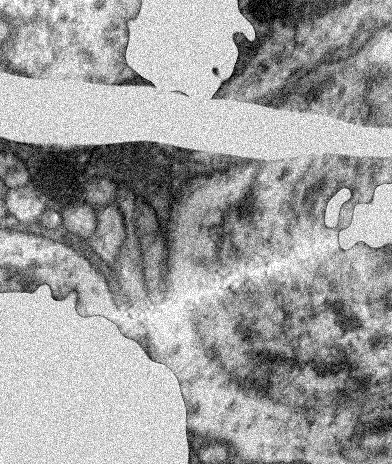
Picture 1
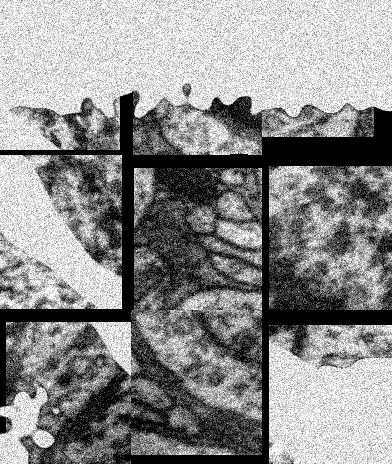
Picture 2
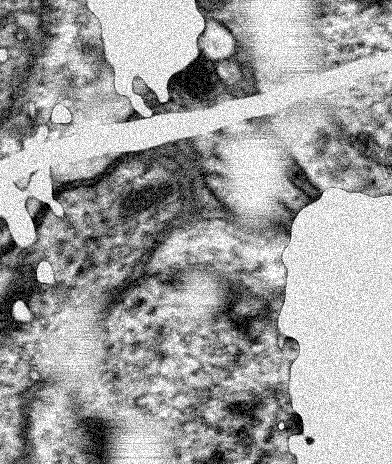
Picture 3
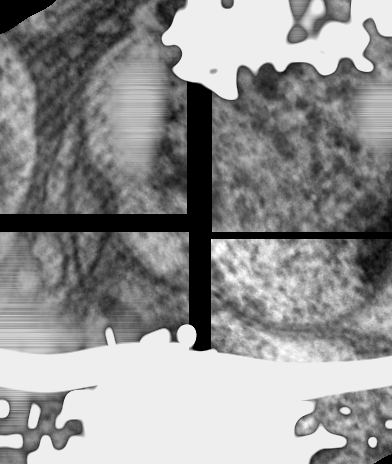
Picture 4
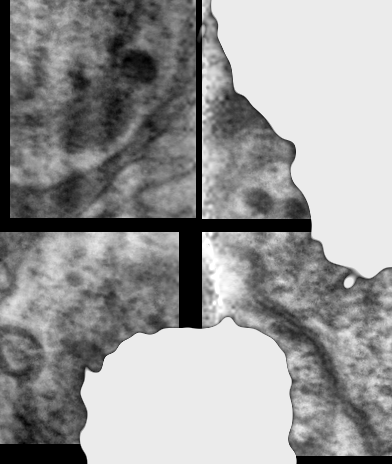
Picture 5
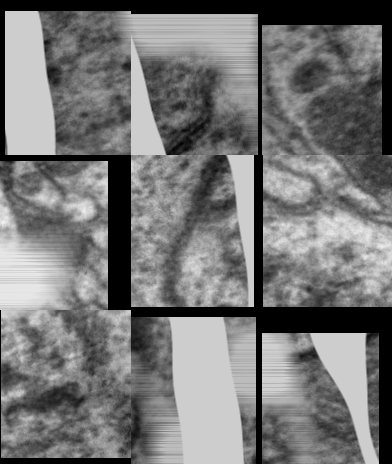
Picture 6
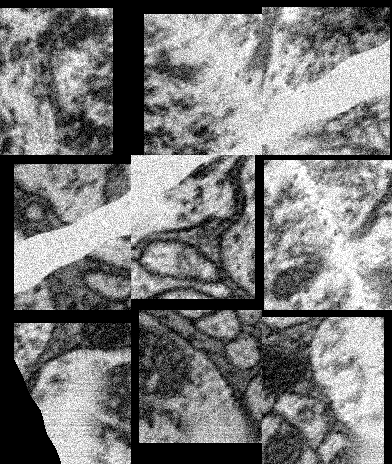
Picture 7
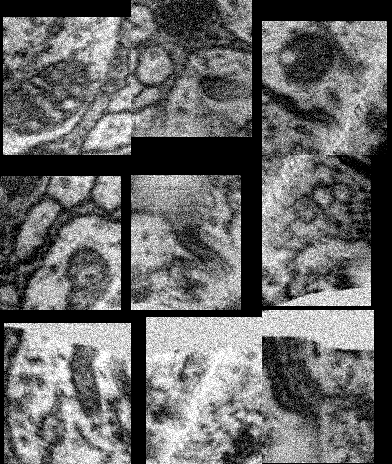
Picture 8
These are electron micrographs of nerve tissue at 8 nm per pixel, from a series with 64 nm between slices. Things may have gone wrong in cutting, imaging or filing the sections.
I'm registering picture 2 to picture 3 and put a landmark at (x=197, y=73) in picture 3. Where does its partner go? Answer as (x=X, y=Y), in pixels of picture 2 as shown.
(x=202, y=183)

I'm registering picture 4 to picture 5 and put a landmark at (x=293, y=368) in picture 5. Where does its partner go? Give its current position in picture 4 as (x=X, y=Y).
(x=292, y=297)

